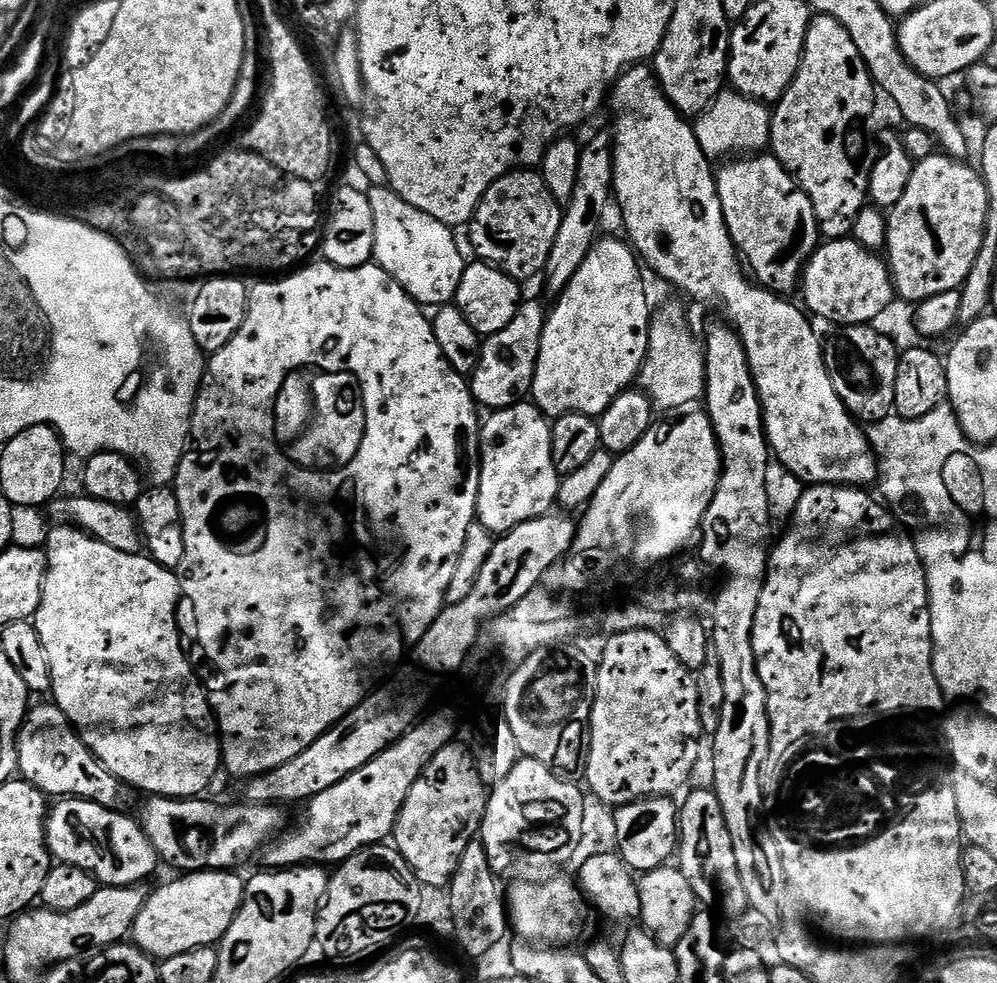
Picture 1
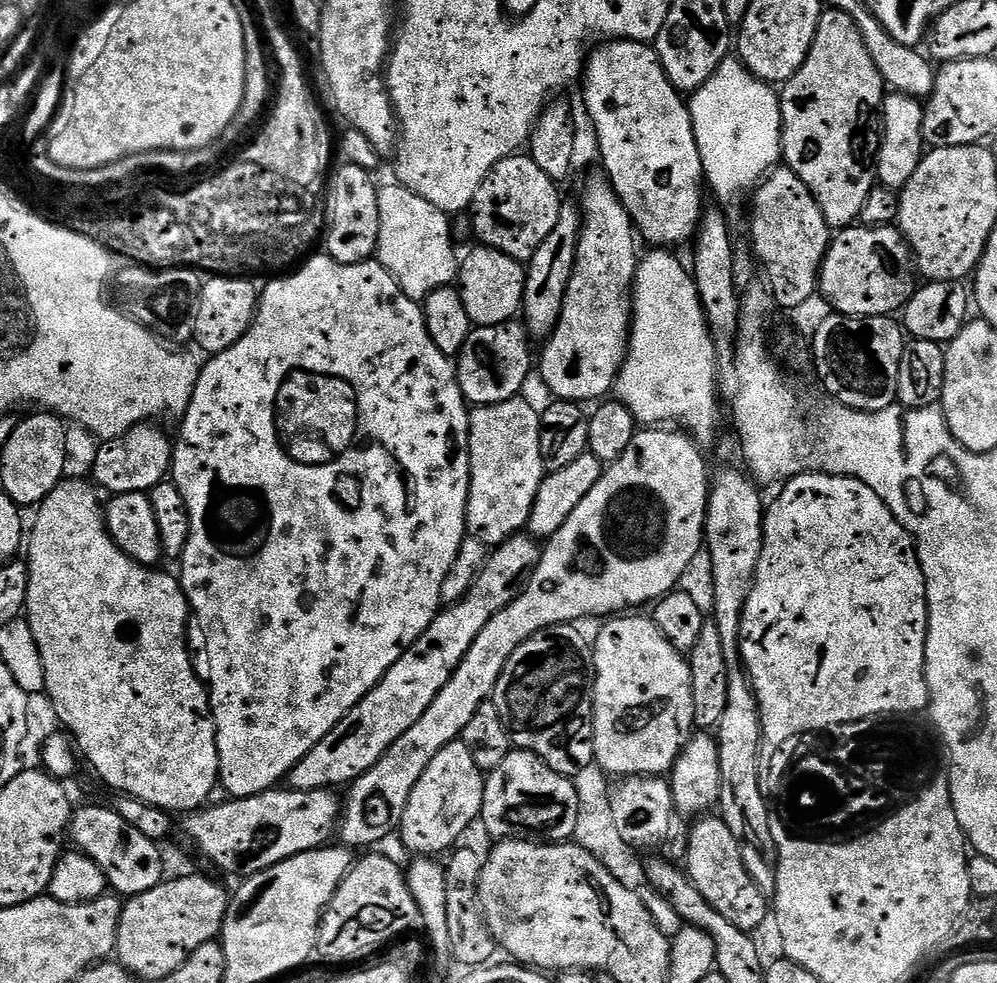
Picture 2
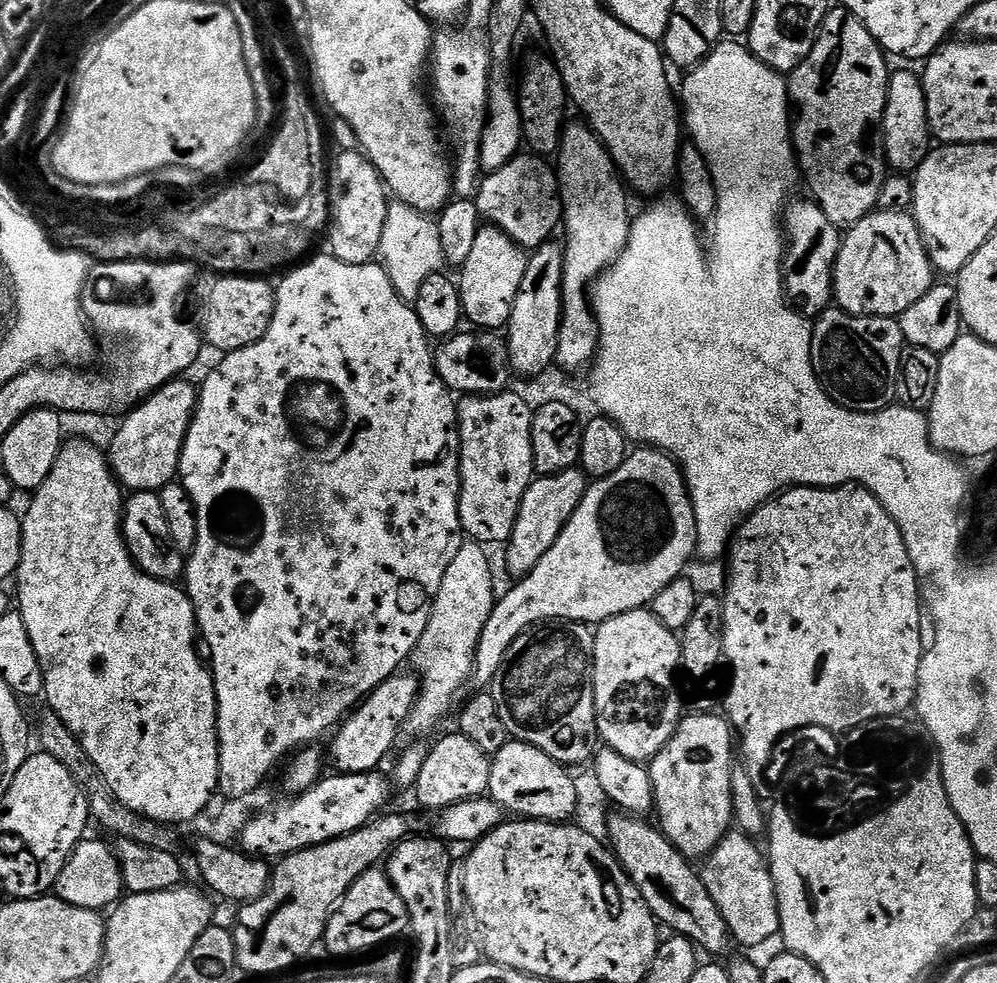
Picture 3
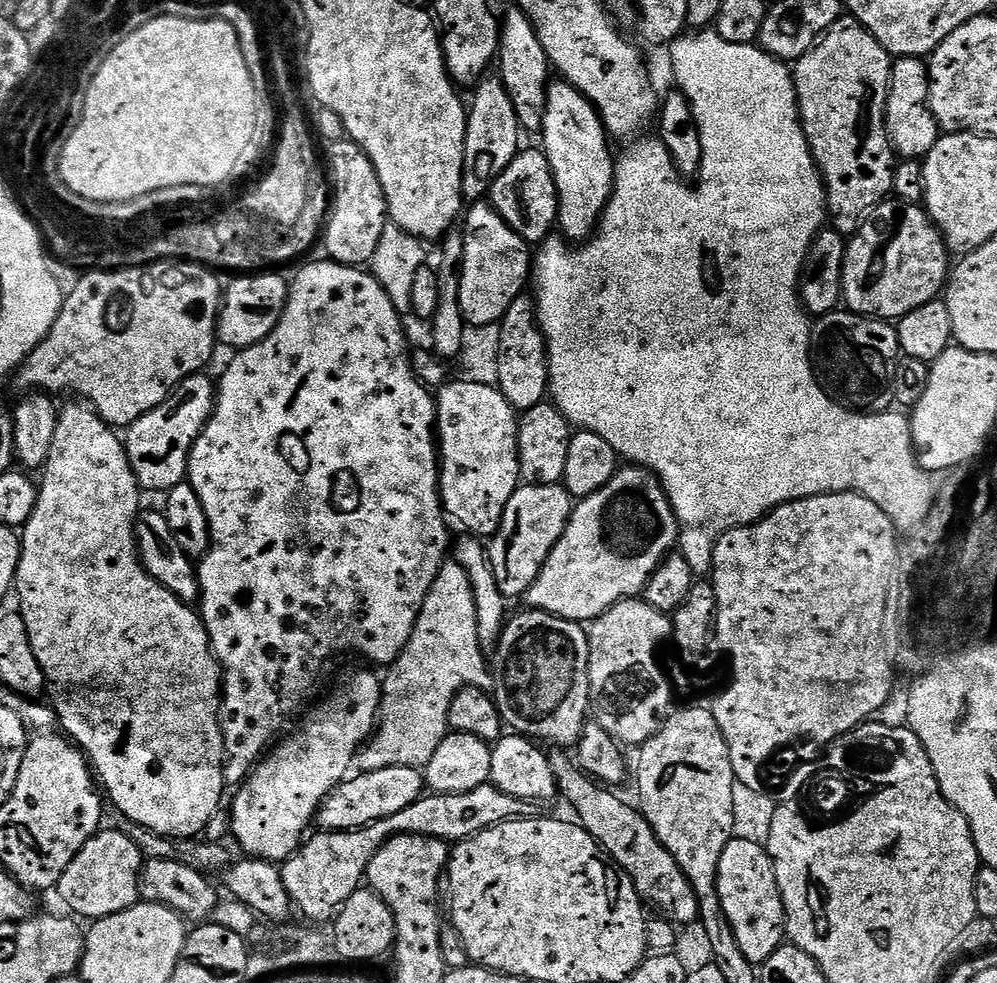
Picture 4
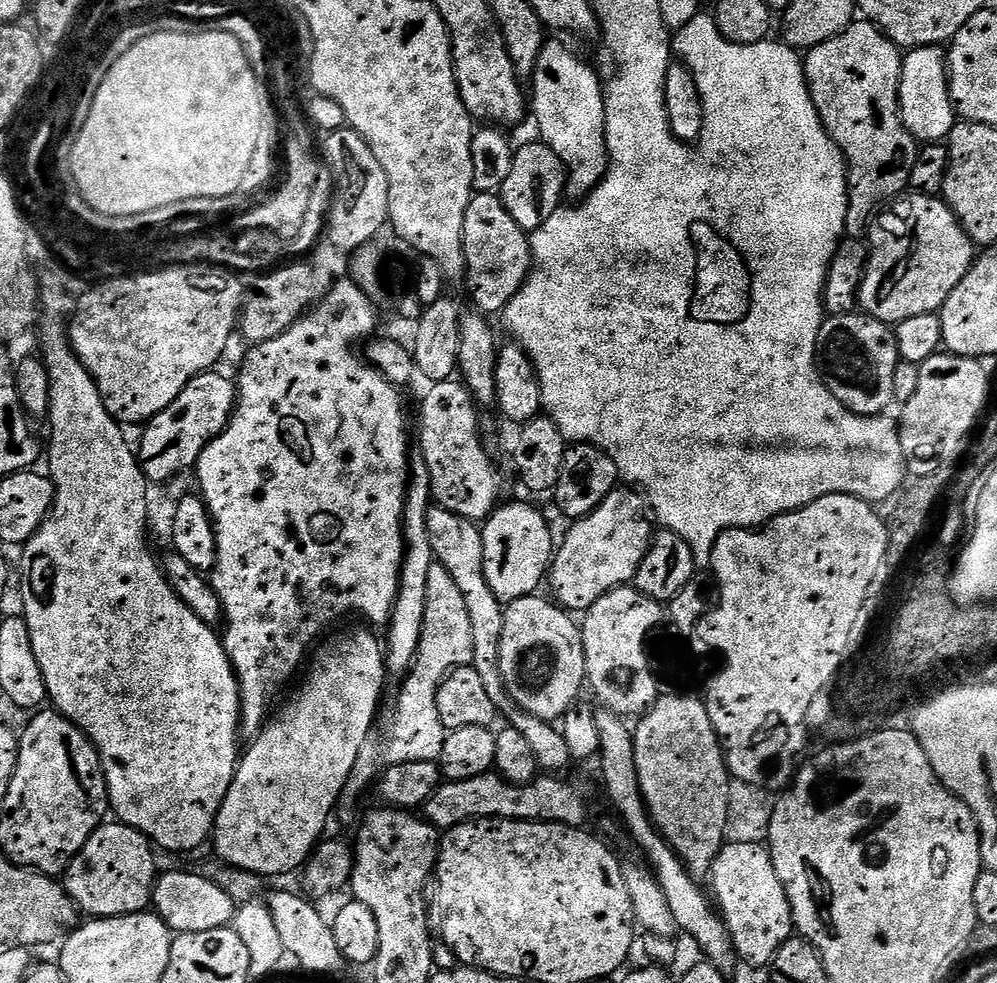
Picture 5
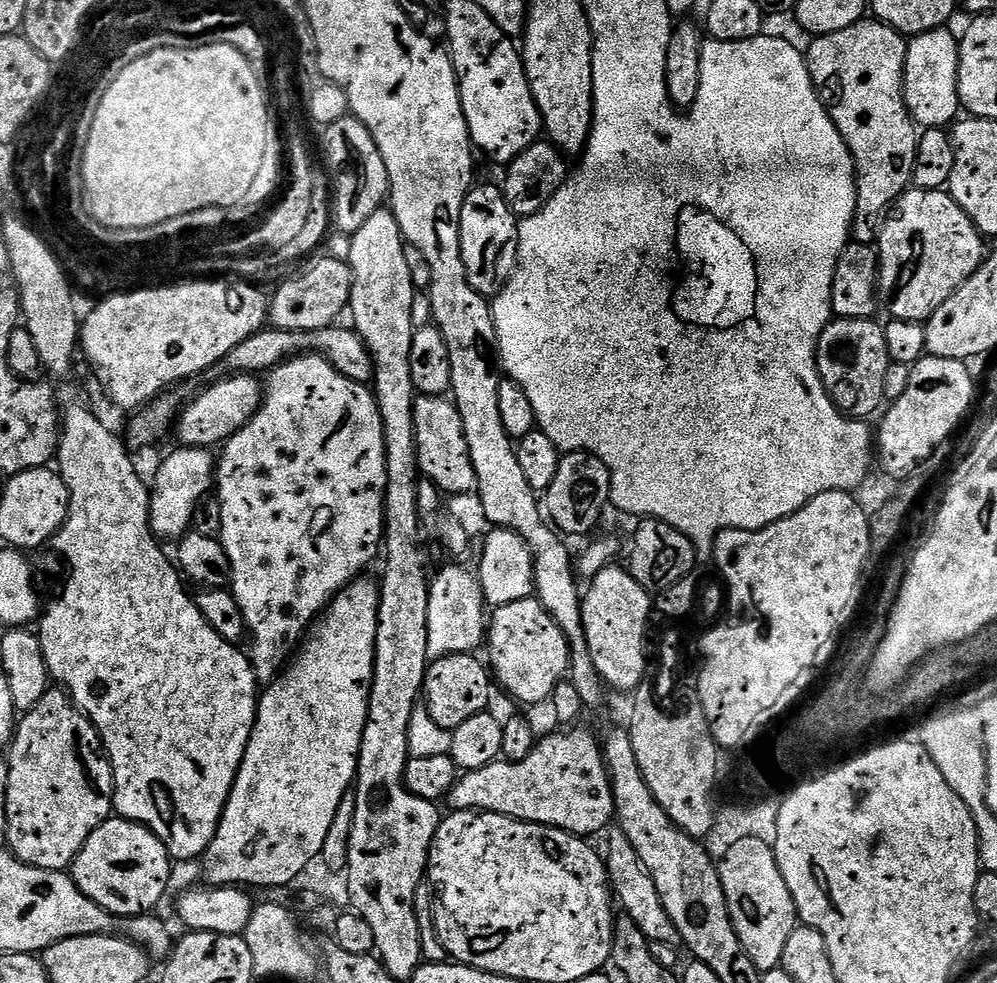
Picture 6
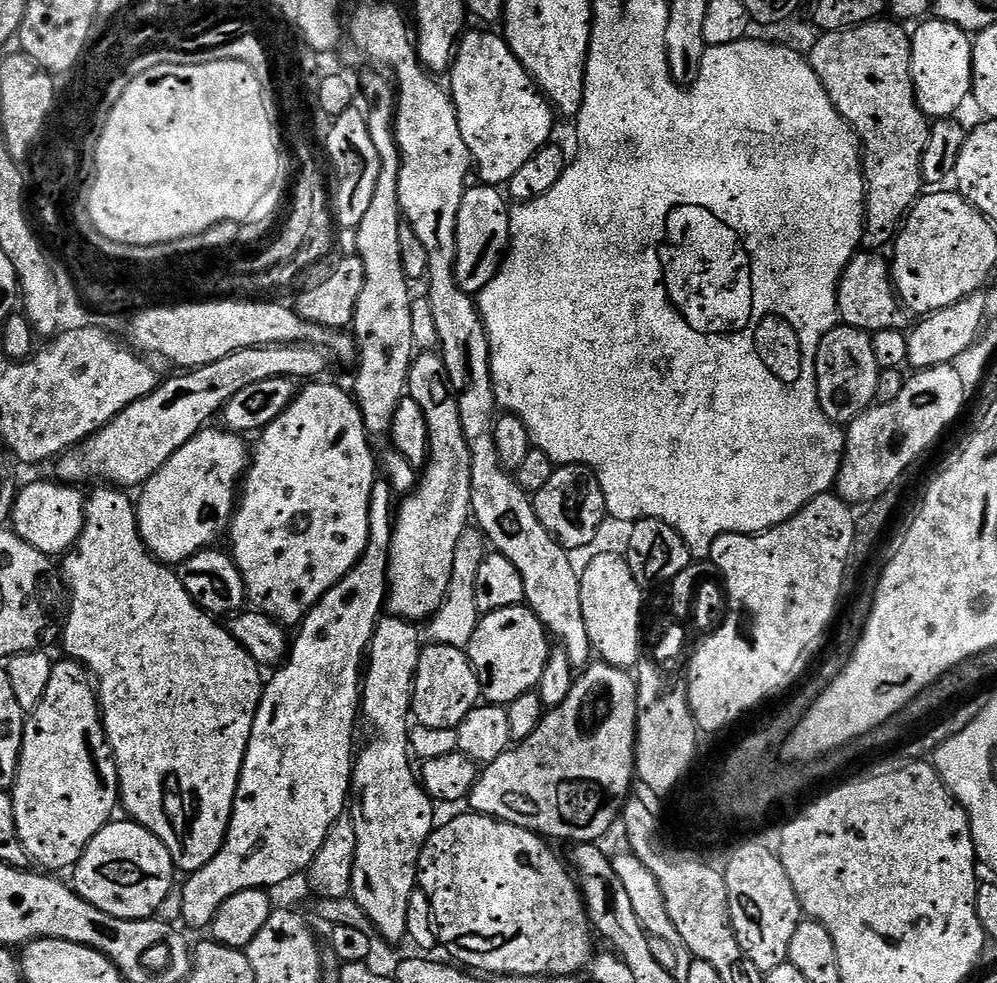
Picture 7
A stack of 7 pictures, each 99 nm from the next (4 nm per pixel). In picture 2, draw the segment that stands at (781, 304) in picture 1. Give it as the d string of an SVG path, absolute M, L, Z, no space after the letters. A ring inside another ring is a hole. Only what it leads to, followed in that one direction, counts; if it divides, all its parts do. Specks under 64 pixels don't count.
M610 40L593 47L586 56L586 67L582 73L582 85L584 84L584 108L588 111L588 116L592 119L592 128L596 131L596 140L600 143L600 160L603 171L606 173L608 181L612 184L612 189L618 194L622 206L630 214L633 225L648 246L655 246L660 250L676 250L679 244L684 244L693 239L696 235L697 227L700 223L702 209L706 201L700 197L700 184L705 183L704 167L698 154L698 146L694 138L694 126L692 125L692 115L688 109L685 97L676 91L676 88L666 78L662 62L658 58L655 47L651 43L638 40Z

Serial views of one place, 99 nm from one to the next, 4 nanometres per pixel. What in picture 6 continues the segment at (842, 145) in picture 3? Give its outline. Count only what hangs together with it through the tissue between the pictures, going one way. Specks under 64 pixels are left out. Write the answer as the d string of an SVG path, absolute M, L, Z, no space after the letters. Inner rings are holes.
M865 18L859 24L846 26L846 30L815 37L811 43L808 52L806 48L806 63L816 87L817 97L824 103L834 126L838 126L856 163L854 240L858 244L875 245L878 240L878 221L912 184L920 145L921 133L904 101L904 63L908 40L895 32L889 24L881 24L875 18Z

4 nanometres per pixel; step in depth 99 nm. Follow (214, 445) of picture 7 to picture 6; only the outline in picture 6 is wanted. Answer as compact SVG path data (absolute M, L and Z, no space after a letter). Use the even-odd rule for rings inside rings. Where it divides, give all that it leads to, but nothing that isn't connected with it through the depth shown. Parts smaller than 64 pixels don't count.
M177 447L177 452L172 452L160 464L160 469L156 472L156 481L151 481L150 495L150 522L153 533L165 541L179 541L193 527L192 515L196 512L196 507L200 504L200 499L204 495L211 493L214 488L214 477L216 475L217 457L207 448L185 448Z

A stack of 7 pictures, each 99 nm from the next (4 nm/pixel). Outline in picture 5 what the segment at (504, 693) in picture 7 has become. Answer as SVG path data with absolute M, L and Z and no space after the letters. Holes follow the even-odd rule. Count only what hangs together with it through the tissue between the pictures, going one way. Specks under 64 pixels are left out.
M533 594L511 601L504 608L501 674L509 694L522 710L556 722L581 699L580 691L585 691L588 671L581 625L577 621L575 624L572 621L575 619L559 603L548 600Z

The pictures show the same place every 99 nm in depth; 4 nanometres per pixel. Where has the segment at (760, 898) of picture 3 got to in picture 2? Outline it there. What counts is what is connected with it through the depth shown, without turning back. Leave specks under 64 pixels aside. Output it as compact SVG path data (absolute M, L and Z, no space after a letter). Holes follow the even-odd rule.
M708 814L697 819L688 836L688 868L686 875L692 884L738 930L752 934L755 928L764 924L764 919L770 916L770 900L756 883L750 878L746 866L742 862L742 850L730 834L730 826L719 815Z

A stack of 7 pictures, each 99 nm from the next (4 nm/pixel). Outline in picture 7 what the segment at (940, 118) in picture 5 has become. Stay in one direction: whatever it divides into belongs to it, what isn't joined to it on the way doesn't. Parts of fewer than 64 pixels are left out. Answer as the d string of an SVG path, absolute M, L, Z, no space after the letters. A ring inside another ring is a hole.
M924 18L915 25L916 33L911 33L910 39L912 42L912 81L914 82L914 90L916 91L916 101L925 116L929 118L952 118L957 115L956 111L963 106L964 103L969 103L972 94L972 42L973 37L964 29L954 26L945 20L937 20L935 18Z

